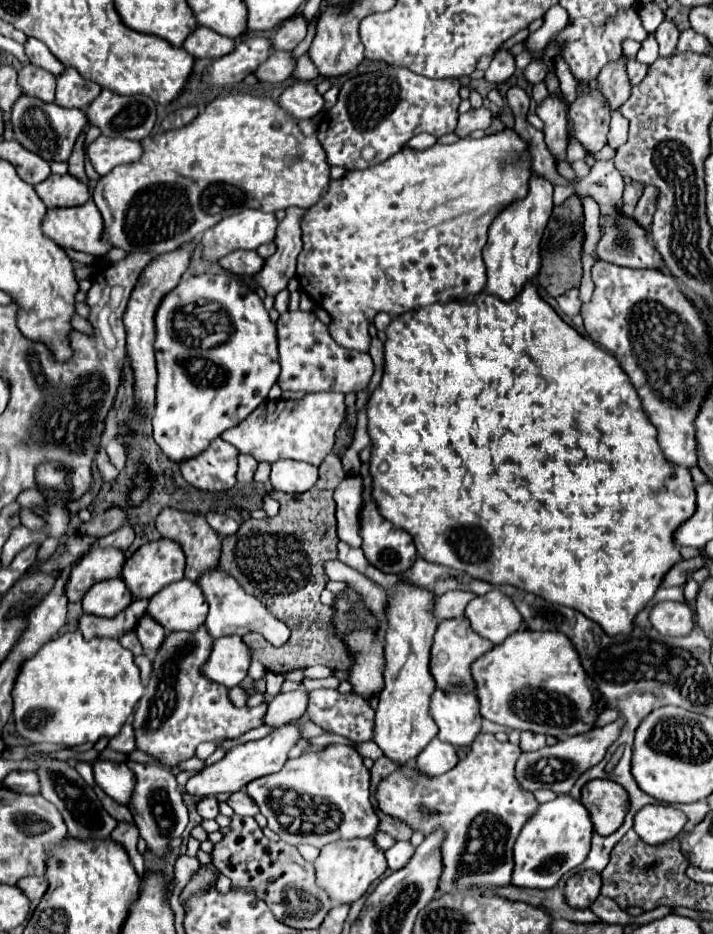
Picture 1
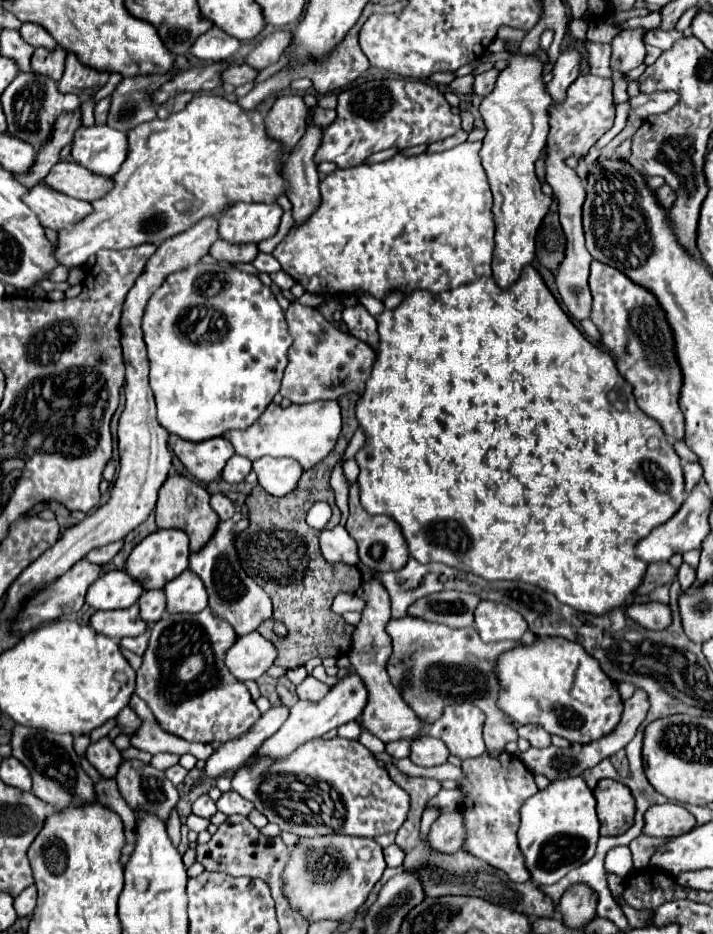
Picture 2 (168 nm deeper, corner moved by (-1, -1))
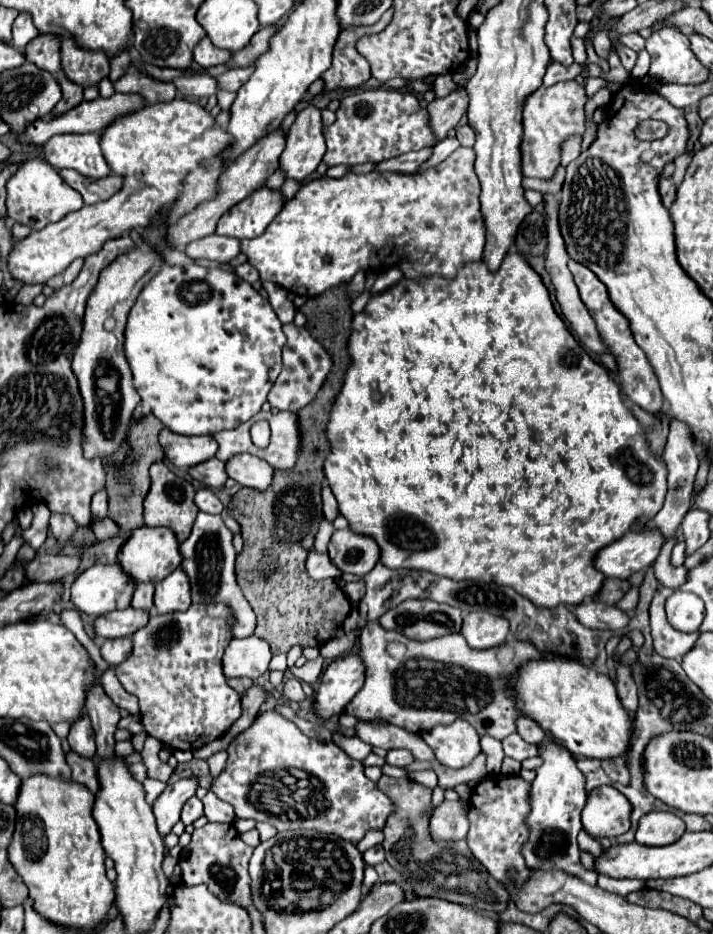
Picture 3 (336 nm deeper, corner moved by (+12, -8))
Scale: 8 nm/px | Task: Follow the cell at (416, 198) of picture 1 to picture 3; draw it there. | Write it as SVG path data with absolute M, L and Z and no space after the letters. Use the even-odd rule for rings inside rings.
M459 147L443 163L419 173L347 173L341 179L319 177L303 183L297 195L287 201L271 227L255 239L243 239L241 251L259 271L261 281L273 281L287 291L303 297L315 297L331 285L349 283L359 271L375 273L399 267L407 279L423 279L437 275L453 279L467 263L481 261L485 245L485 225L479 205L481 185L473 171L473 149Z

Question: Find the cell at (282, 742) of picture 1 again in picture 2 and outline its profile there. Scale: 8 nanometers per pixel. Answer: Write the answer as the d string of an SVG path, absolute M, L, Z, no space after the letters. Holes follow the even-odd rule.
M348 672L344 678L340 678L340 680L328 690L328 694L326 694L320 702L300 700L296 706L292 706L288 720L282 724L282 728L280 728L274 736L270 736L270 738L264 742L264 746L258 750L256 758L258 758L258 756L264 756L264 754L268 754L270 758L282 758L282 756L290 754L296 746L304 744L306 740L318 738L318 736L326 734L326 732L332 730L332 728L338 728L338 726L342 726L342 724L346 724L346 722L350 722L350 720L360 718L366 702L368 702L368 690L366 690L362 678L360 678L356 672Z

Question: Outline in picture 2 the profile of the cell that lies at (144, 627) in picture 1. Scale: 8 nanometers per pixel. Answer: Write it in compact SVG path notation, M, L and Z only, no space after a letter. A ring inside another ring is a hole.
M146 590L140 600L140 616L150 624L156 618L162 618L166 614L166 594L164 590Z

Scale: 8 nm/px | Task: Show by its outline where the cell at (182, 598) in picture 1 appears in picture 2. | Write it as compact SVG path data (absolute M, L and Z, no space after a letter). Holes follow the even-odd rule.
M184 570L180 576L176 576L172 582L164 586L166 598L168 598L168 612L178 614L196 614L208 606L208 594L202 584L202 580L192 572Z

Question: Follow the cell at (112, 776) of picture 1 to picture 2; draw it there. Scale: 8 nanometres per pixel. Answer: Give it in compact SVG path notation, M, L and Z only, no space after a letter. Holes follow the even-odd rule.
M110 736L100 738L98 742L90 742L88 750L86 750L86 758L90 760L90 764L104 774L104 778L114 778L116 776L116 766L120 764L120 750L114 746Z

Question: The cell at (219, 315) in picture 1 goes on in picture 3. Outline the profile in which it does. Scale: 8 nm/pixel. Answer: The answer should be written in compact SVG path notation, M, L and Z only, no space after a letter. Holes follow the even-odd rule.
M163 265L161 271L149 281L149 285L143 287L139 293L135 305L129 311L127 329L125 329L125 357L133 371L133 385L137 393L141 395L141 401L151 407L151 413L173 433L179 435L213 435L223 429L235 429L235 425L241 425L249 421L261 405L267 401L267 393L273 387L277 375L281 373L281 347L285 345L285 335L281 331L281 321L277 319L273 307L267 299L263 299L247 281L237 277L235 273L223 271L223 269L209 269L201 265Z

